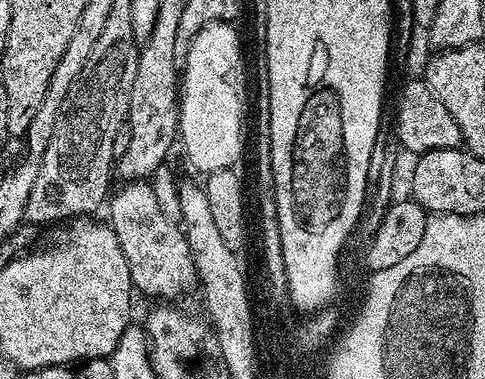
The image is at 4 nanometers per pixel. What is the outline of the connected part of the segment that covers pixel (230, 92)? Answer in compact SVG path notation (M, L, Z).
M231 22L211 23L203 27L196 34L194 41L188 50L188 61L182 68L182 88L179 90L180 97L180 130L178 132L179 142L184 142L184 155L203 173L221 171L227 167L235 168L236 162L240 159L240 154L244 151L244 51L240 48L240 35L232 28Z

